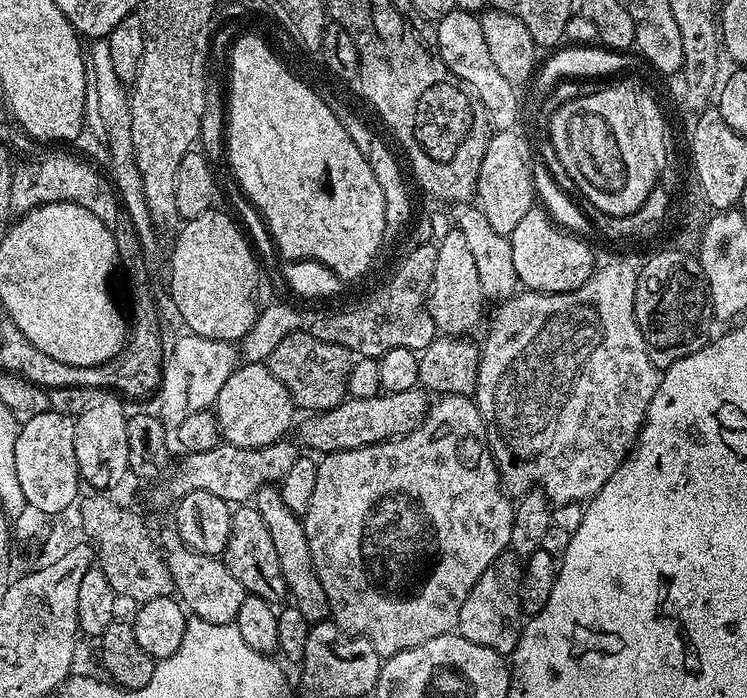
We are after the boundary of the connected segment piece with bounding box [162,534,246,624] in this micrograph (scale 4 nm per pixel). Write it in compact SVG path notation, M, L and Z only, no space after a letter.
M171 535L162 540L162 551L172 575L175 595L181 605L197 620L215 624L233 623L238 614L238 606L242 606L246 595L242 582L238 582L238 578L230 574L223 559L190 552L181 542L179 535Z

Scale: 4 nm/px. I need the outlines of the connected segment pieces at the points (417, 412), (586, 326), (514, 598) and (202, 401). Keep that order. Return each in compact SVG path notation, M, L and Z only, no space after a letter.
M419 386L397 392L381 391L370 398L352 396L330 410L305 415L300 424L299 443L319 454L354 450L363 444L380 444L412 432L427 416L429 407L429 393Z
M601 263L599 267L593 271L592 277L589 278L578 290L570 290L569 292L529 292L527 290L521 291L519 294L513 295L511 298L503 301L499 305L500 308L492 316L492 325L488 328L488 337L482 340L482 347L480 349L480 365L476 371L476 391L474 399L478 410L484 419L484 425L488 431L488 445L492 451L496 465L500 470L500 482L504 485L505 489L512 494L523 494L532 489L540 489L548 496L553 505L561 505L566 503L587 502L592 497L597 496L602 490L602 486L606 486L606 482L614 474L614 470L618 470L618 466L622 466L624 461L627 460L629 452L632 451L637 436L640 434L640 428L644 425L646 414L650 410L650 402L654 398L654 394L660 385L660 378L662 375L661 369L654 366L654 362L650 362L650 354L648 353L648 344L644 341L644 330L640 327L640 323L636 321L636 276L637 269L631 268L628 264L604 264Z
M505 550L498 558L494 558L494 562L482 570L482 578L474 582L474 590L466 594L466 602L462 602L455 631L462 638L470 638L470 642L478 642L478 646L490 646L490 650L495 652L511 654L518 646L520 629L526 620L520 597L523 573L521 557L514 551Z
M180 334L171 341L164 357L164 371L159 373L160 409L158 415L165 426L177 426L190 414L209 410L215 405L218 390L226 386L226 378L238 366L238 348L230 340L211 340L191 334Z

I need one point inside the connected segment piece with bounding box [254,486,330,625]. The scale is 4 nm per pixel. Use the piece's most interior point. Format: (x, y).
(287, 531)

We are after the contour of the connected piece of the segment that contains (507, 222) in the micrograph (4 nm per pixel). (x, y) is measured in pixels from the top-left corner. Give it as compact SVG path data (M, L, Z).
M500 130L489 139L486 154L476 183L475 203L486 214L486 222L498 230L498 234L511 237L514 226L534 207L537 199L536 185L532 182L534 159L528 144L516 130Z

